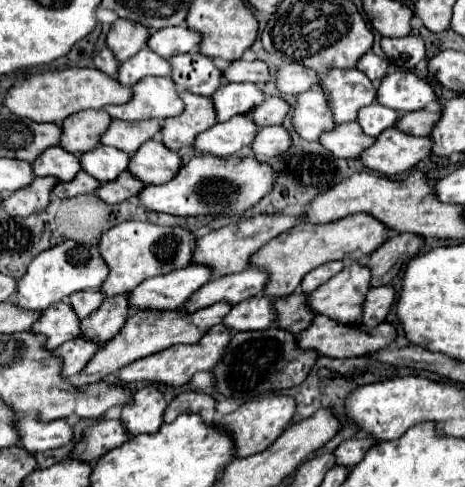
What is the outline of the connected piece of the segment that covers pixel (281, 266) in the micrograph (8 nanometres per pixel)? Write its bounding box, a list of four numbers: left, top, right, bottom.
[251,213,391,297]

